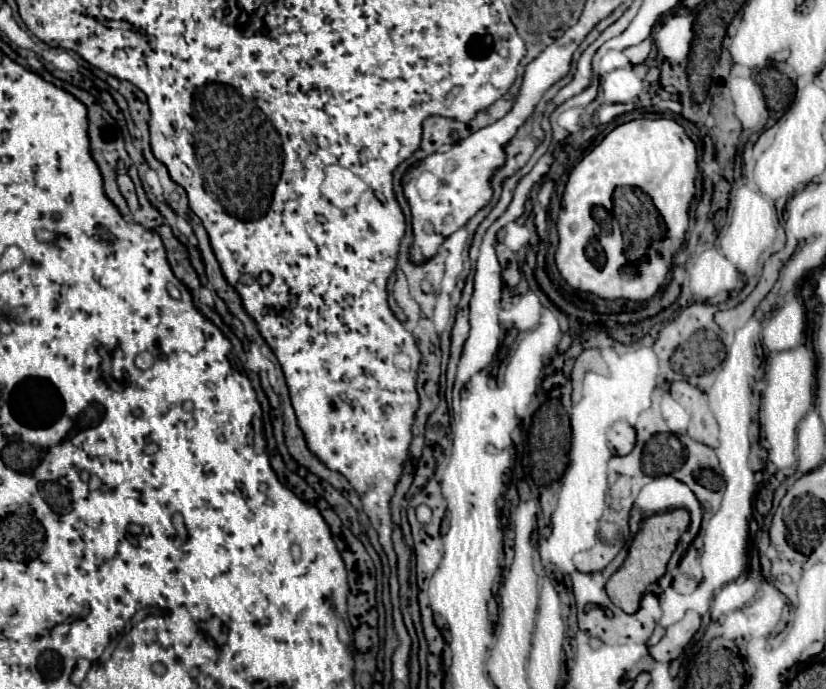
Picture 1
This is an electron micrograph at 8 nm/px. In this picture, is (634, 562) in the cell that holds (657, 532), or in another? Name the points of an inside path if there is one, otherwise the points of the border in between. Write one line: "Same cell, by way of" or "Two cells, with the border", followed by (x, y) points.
Same cell, by way of (649, 547)

